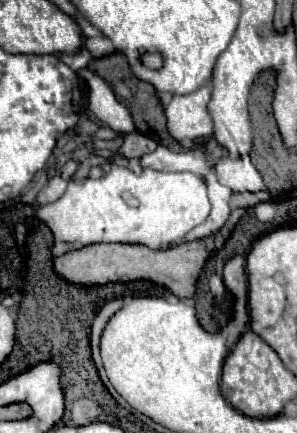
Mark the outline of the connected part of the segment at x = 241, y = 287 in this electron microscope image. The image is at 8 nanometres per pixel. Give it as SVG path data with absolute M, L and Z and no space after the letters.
M233 256L223 270L223 282L227 284L227 290L235 296L235 300L243 302L247 300L247 276L245 276L245 258Z

